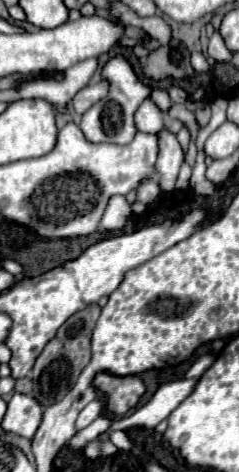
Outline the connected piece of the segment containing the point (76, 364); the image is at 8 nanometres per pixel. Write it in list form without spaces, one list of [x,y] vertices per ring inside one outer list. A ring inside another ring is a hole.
[[[89,305],[83,311],[75,313],[73,317],[69,317],[59,333],[55,335],[55,339],[51,339],[47,343],[47,347],[43,349],[43,353],[37,357],[35,367],[33,367],[33,397],[43,405],[53,405],[55,401],[63,399],[65,393],[75,385],[79,373],[83,371],[83,367],[91,361],[91,333],[95,329],[95,321],[99,319],[99,305]]]

